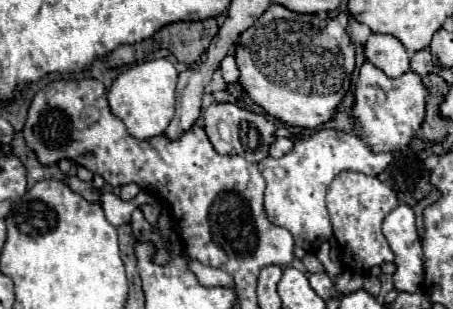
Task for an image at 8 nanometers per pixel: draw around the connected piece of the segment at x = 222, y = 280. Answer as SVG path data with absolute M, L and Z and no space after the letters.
M187 256L187 260L189 260L189 268L195 272L195 276L199 278L201 284L205 284L205 286L233 286L233 278L227 272L223 272L219 268L203 266L201 262L191 260L189 256Z

